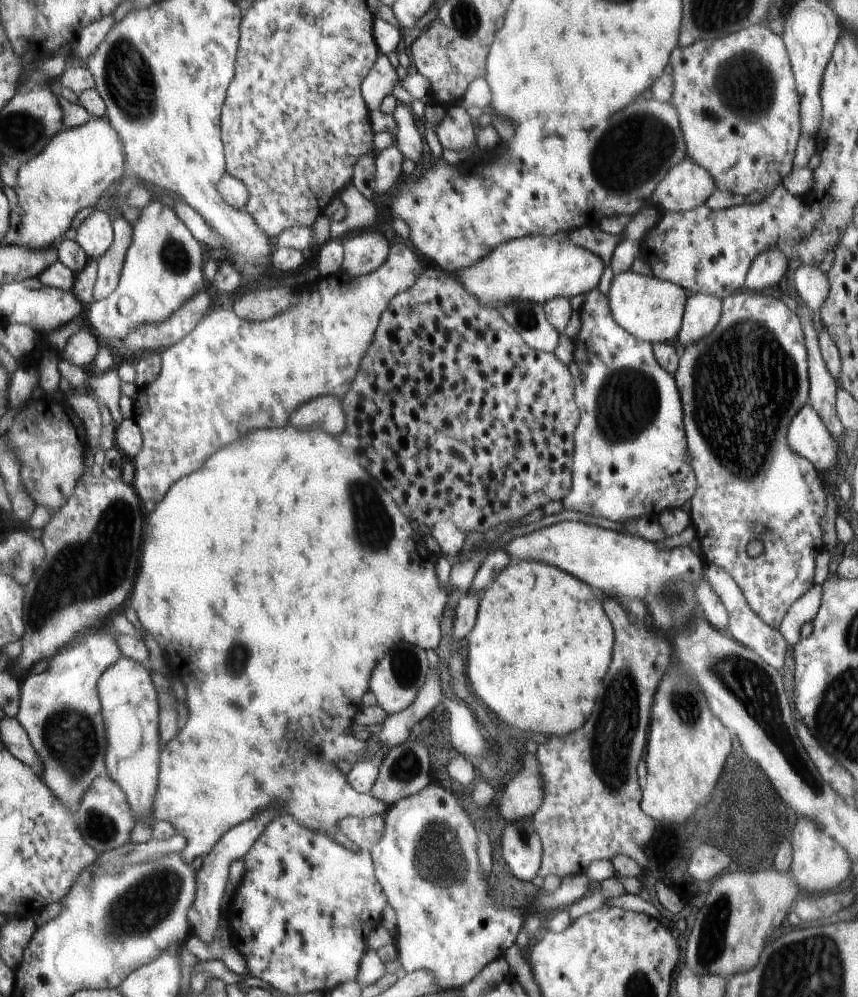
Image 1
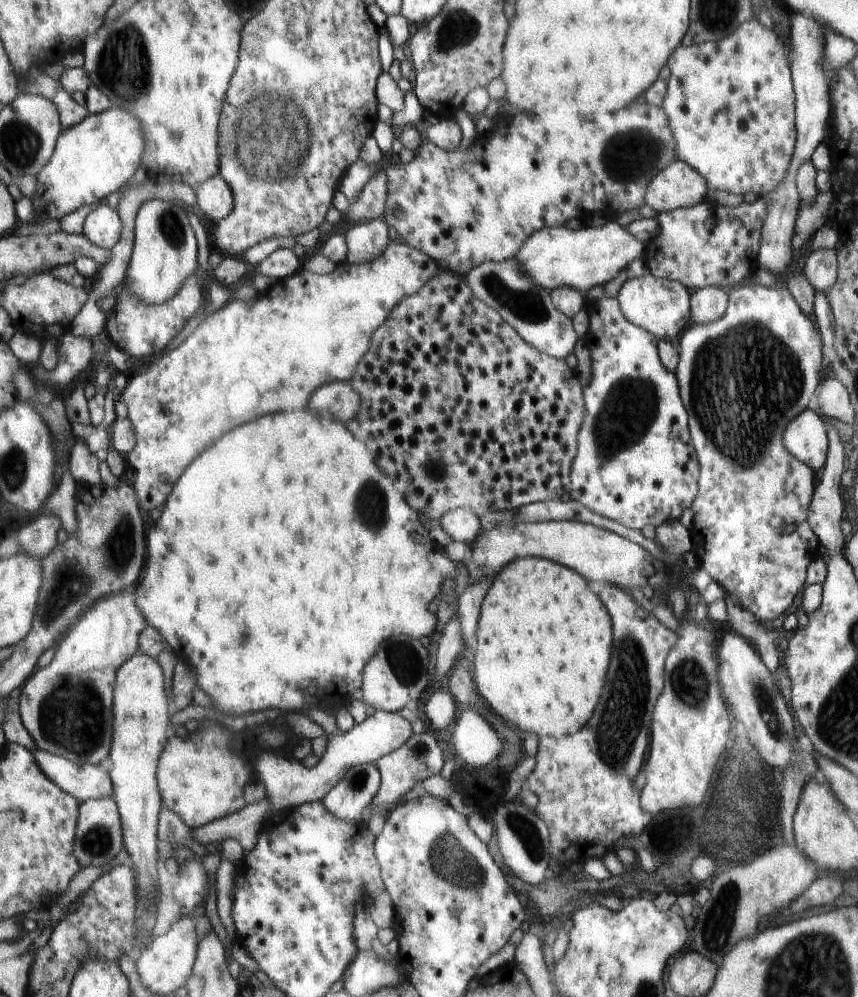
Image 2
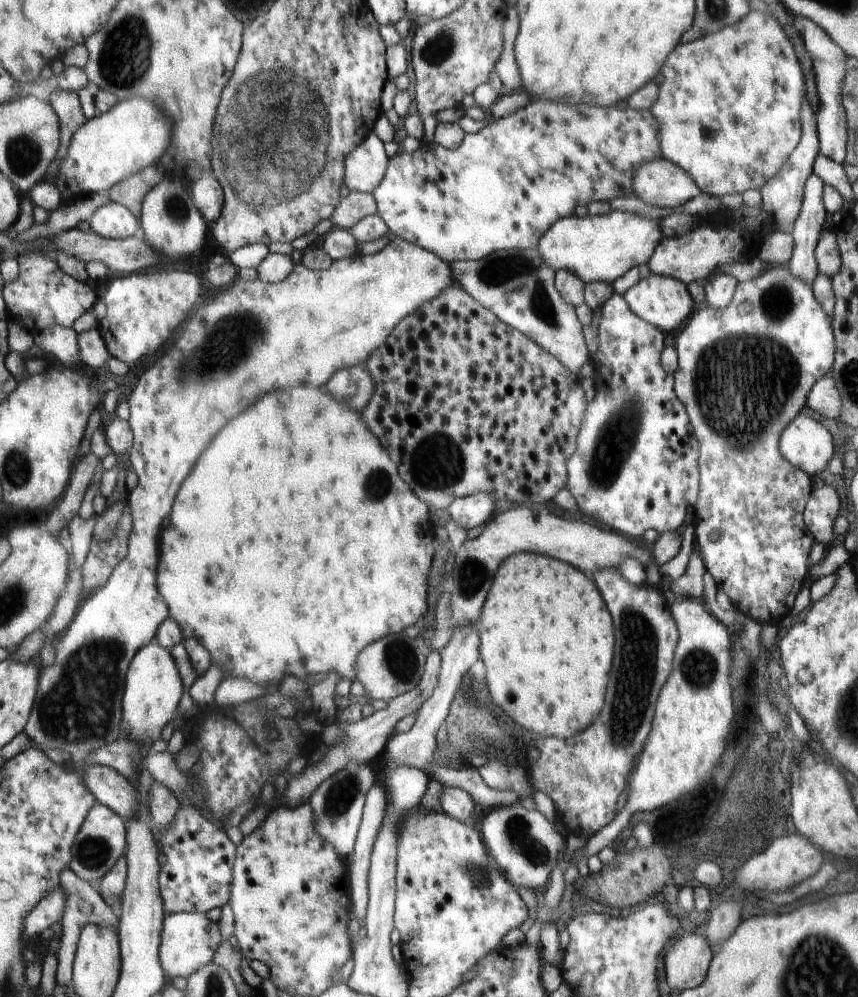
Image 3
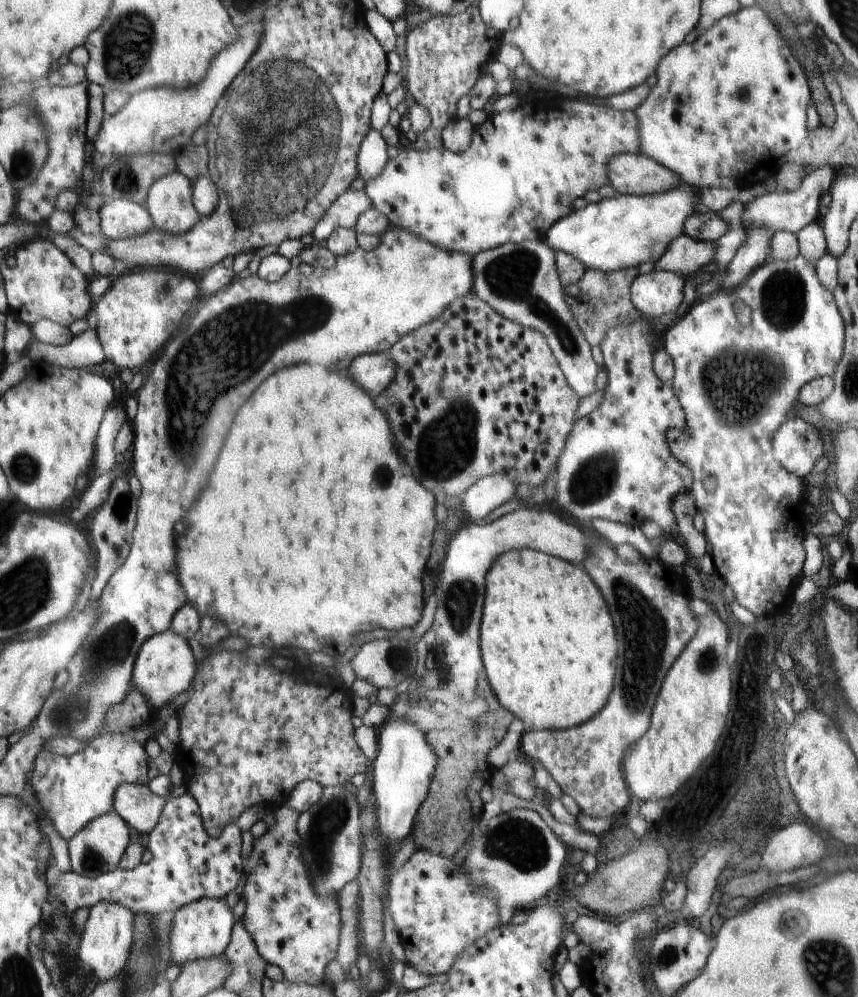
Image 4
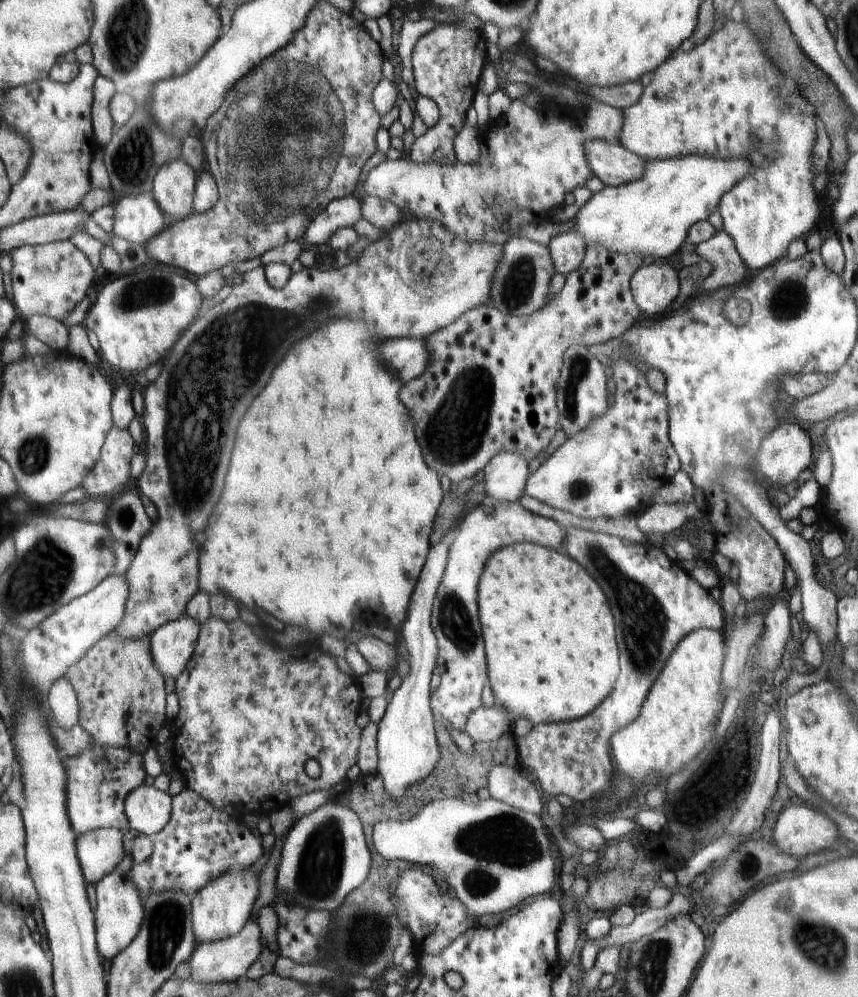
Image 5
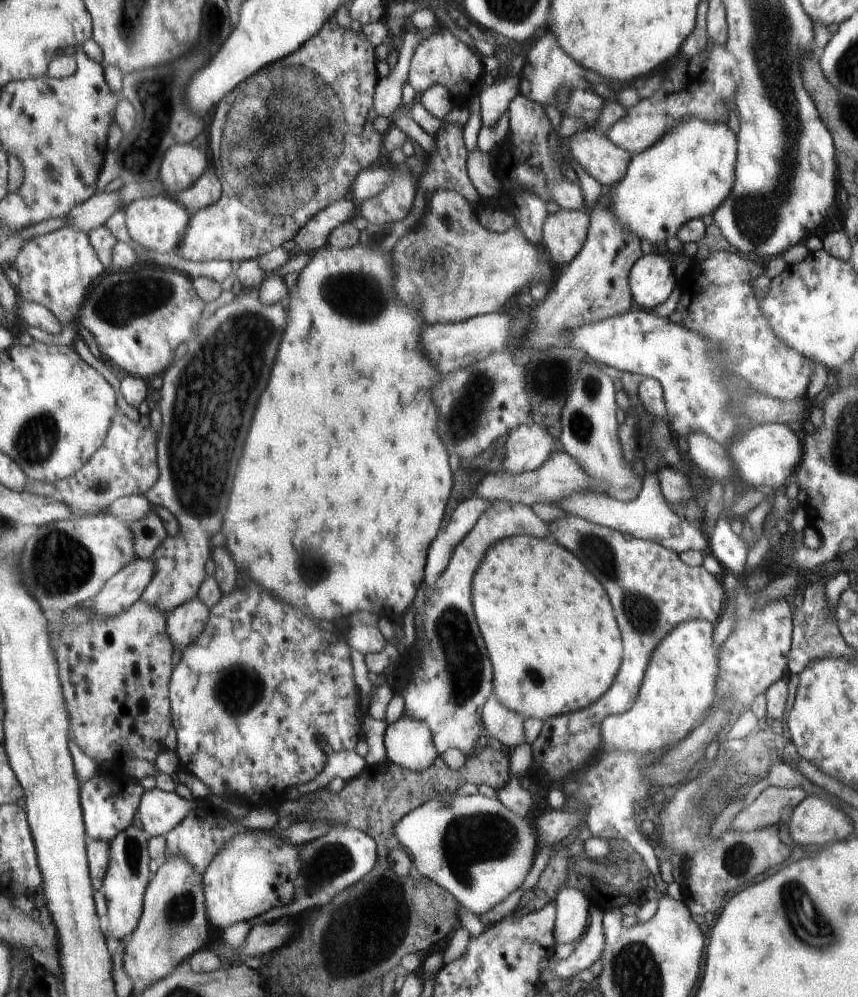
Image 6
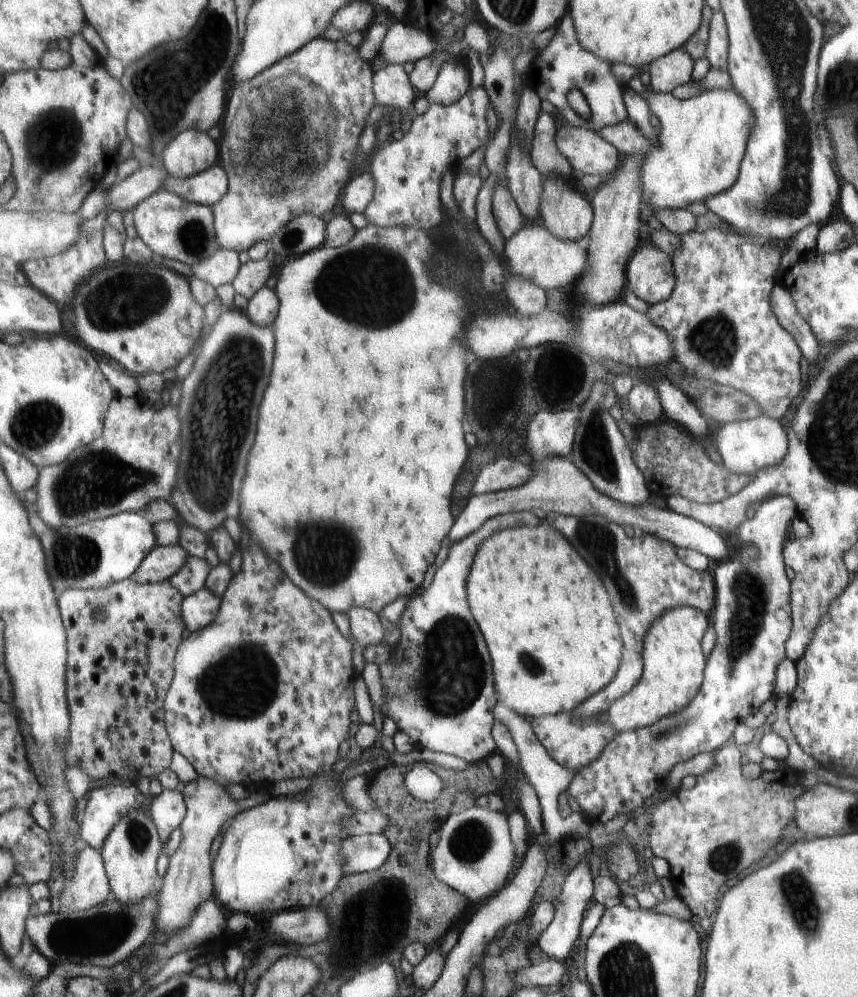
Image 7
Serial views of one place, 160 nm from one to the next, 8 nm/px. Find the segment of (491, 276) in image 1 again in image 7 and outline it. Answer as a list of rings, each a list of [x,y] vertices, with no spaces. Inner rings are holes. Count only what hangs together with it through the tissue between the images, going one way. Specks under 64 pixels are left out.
[[[639,74],[632,77],[628,86],[644,98],[650,113],[660,121],[658,146],[645,155],[642,168],[643,200],[650,203],[654,214],[666,209],[686,209],[691,204],[703,202],[735,186],[747,154],[748,141],[751,140],[752,126],[756,124],[756,114],[734,86],[702,92],[689,100],[680,100],[671,93],[651,91],[642,84]]]

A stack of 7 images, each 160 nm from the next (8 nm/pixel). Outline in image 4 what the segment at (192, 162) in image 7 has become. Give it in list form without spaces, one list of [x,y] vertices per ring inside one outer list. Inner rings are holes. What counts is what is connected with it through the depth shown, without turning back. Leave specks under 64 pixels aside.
[[[178,169],[154,182],[145,206],[154,220],[154,228],[159,231],[186,234],[199,221],[199,211],[194,205],[194,184]]]

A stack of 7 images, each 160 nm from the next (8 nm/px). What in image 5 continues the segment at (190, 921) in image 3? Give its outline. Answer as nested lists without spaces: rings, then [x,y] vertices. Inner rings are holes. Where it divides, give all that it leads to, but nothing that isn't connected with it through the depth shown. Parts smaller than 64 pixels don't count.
[[[249,868],[212,879],[196,895],[192,896],[192,926],[194,926],[194,934],[196,934],[198,944],[213,943],[236,937],[244,928],[258,896],[258,878],[260,876],[260,873],[256,876],[250,876],[247,872]]]

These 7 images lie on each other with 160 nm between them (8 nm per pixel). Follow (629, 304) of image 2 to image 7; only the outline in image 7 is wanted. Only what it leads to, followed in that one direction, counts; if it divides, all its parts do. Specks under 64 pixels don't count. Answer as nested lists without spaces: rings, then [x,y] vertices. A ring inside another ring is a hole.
[[[642,246],[628,262],[628,287],[649,306],[668,301],[674,293],[670,256],[658,247]]]

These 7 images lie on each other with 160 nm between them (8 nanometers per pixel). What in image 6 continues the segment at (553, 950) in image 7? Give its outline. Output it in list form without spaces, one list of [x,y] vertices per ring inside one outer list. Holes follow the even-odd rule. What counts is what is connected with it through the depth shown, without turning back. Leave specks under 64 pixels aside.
[[[564,887],[556,895],[556,921],[555,937],[558,944],[574,944],[585,933],[588,924],[588,909],[592,898],[586,897],[578,889]]]

